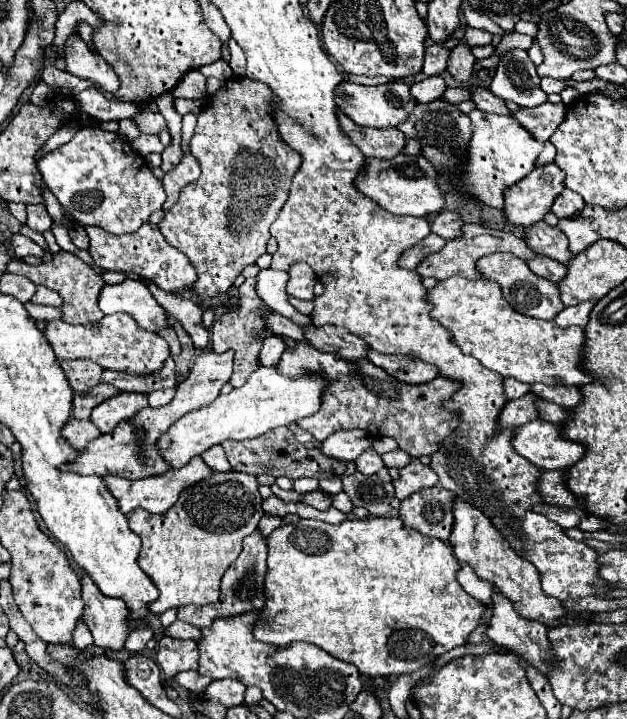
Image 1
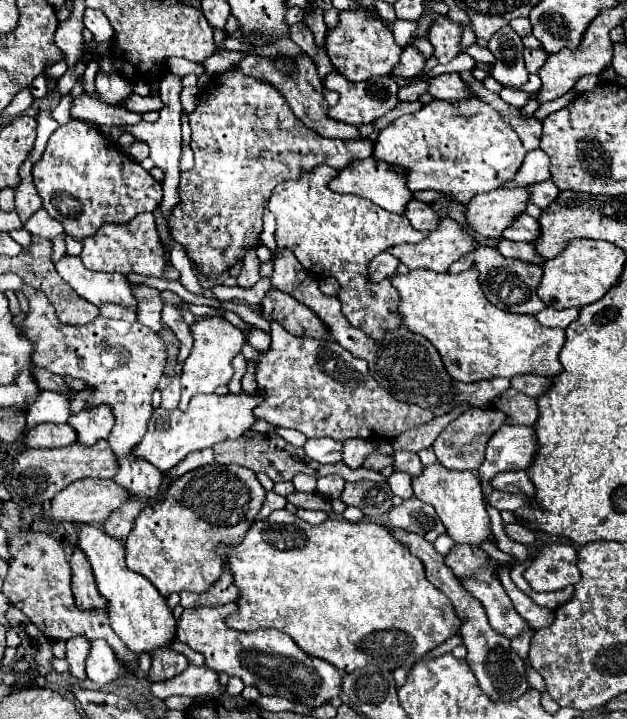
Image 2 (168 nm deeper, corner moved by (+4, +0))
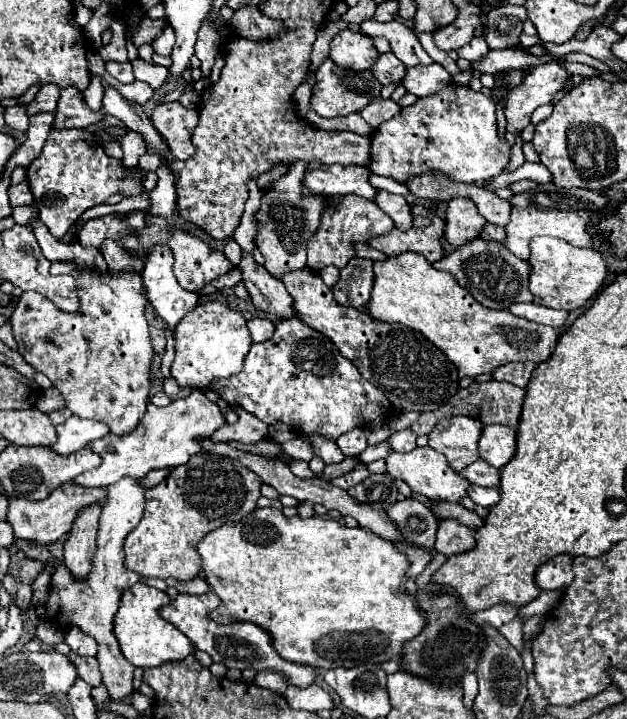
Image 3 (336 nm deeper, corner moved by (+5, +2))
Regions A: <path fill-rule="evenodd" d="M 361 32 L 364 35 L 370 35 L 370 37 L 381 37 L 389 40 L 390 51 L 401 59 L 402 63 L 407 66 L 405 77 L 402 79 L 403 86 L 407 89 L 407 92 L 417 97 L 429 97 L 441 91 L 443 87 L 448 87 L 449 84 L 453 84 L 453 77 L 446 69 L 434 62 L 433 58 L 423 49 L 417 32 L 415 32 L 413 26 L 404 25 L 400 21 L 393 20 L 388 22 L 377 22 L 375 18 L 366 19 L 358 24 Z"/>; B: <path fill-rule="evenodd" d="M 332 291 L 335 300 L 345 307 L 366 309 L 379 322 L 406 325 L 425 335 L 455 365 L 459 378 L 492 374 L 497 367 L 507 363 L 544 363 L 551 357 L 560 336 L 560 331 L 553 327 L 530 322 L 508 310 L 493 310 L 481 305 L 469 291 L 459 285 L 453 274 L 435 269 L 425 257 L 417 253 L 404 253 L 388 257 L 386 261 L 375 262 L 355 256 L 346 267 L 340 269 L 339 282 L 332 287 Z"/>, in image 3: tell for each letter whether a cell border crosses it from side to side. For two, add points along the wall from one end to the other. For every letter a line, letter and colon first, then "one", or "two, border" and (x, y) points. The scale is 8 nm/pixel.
A: two, border (434, 62), (428, 65), (407, 66)
B: two, border (374, 262), (373, 283), (365, 308)

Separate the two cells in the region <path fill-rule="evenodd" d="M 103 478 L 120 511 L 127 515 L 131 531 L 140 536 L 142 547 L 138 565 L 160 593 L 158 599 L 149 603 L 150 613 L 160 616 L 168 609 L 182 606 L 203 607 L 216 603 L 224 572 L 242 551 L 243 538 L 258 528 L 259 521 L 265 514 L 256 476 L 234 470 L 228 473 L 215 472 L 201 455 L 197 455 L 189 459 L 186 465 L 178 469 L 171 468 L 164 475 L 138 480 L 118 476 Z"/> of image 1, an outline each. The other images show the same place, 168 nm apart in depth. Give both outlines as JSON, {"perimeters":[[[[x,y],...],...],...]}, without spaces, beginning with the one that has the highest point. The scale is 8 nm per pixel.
{"perimeters":[[[[197,455],[193,459],[189,459],[186,465],[178,469],[171,468],[169,473],[164,473],[164,475],[138,480],[125,479],[125,477],[118,476],[106,476],[103,478],[110,493],[114,495],[120,511],[128,517],[137,508],[145,509],[146,512],[152,514],[166,513],[176,503],[176,500],[180,498],[184,489],[197,485],[200,481],[214,476],[214,473],[215,469],[208,466],[201,455]]],[[[234,470],[228,473],[215,472],[214,476],[184,489],[180,498],[166,513],[152,514],[137,508],[129,514],[128,526],[133,533],[140,536],[142,542],[138,565],[160,593],[158,599],[149,603],[148,610],[151,614],[160,616],[168,609],[182,606],[203,607],[218,601],[224,572],[242,551],[243,538],[258,528],[259,521],[265,514],[256,479],[255,475]]]]}

